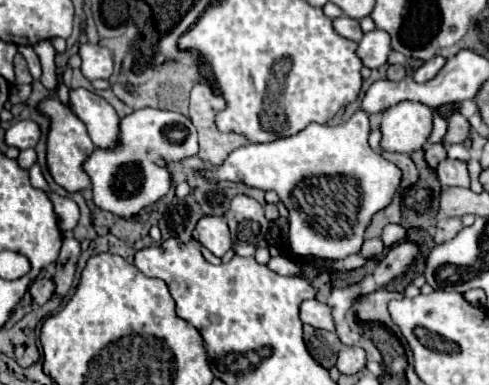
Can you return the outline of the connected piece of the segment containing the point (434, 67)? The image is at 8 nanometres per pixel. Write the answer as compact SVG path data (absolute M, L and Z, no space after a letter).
M435 56L433 60L425 62L425 64L413 74L413 80L415 80L415 82L427 82L427 80L431 80L431 78L443 68L443 64L445 64L445 58L443 58L443 56Z

